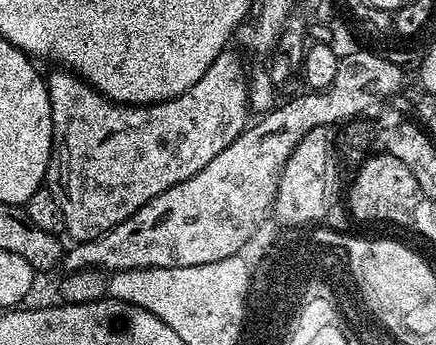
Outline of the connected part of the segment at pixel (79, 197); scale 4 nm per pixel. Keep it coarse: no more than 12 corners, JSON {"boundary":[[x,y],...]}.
{"boundary":[[244,56],[164,103],[46,76],[45,183],[84,243],[248,126]]}

